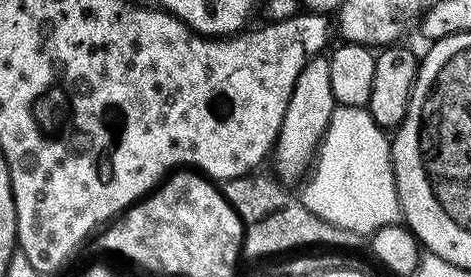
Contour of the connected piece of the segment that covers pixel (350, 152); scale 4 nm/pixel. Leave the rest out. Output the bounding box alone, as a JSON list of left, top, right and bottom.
[300,105,401,235]

